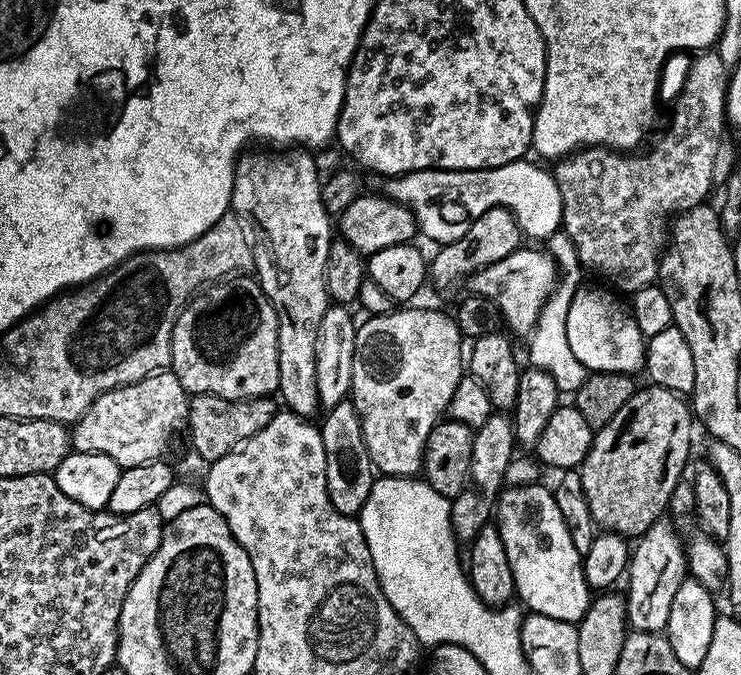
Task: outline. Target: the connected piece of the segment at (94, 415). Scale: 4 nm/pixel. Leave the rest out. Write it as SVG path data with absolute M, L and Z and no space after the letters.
M171 370L154 372L145 380L136 380L133 384L127 384L121 388L110 390L98 397L86 410L82 419L76 421L71 429L72 448L78 452L97 452L114 458L114 462L121 469L133 468L139 464L148 464L151 460L159 460L165 454L176 427L183 425L188 419L189 393L184 391L182 382Z

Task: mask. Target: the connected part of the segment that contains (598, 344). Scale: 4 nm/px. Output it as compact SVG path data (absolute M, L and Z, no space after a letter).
M581 286L576 290L569 312L563 318L570 350L589 373L639 373L644 367L646 337L638 330L638 322L634 322L625 301L623 304L620 301L623 299L615 291L604 288Z

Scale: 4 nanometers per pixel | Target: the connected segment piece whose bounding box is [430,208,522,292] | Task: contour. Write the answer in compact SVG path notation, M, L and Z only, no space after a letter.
M491 208L482 214L468 227L466 234L458 238L453 244L445 244L439 249L440 253L430 260L430 280L436 283L444 292L452 292L460 283L467 281L476 272L480 272L486 266L506 258L517 248L521 247L522 233L520 223L509 208Z

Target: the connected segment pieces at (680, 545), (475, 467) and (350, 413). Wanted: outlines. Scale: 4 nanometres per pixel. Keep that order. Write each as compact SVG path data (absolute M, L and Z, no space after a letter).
M668 518L656 520L654 526L644 532L631 551L625 600L628 624L635 632L663 633L667 629L670 605L678 594L678 588L688 578L687 551L683 539L680 540L671 522L674 523Z
M500 410L493 411L492 416L486 418L484 425L473 431L472 437L474 454L470 462L468 484L457 496L451 497L452 532L460 542L473 541L479 531L493 519L498 497L505 487L506 466L510 466L518 448L512 417Z
M351 399L338 402L338 406L327 409L324 424L319 425L322 434L322 446L326 450L326 490L334 510L343 516L359 517L374 479L374 465L366 450L366 442L360 425L360 415Z

